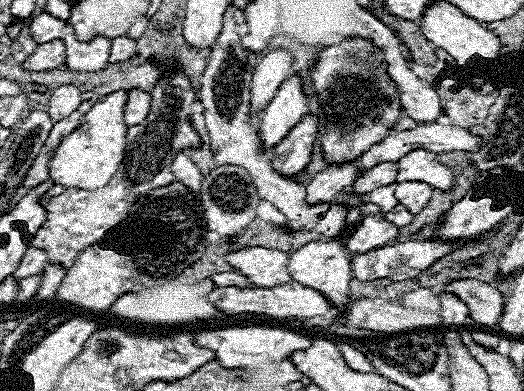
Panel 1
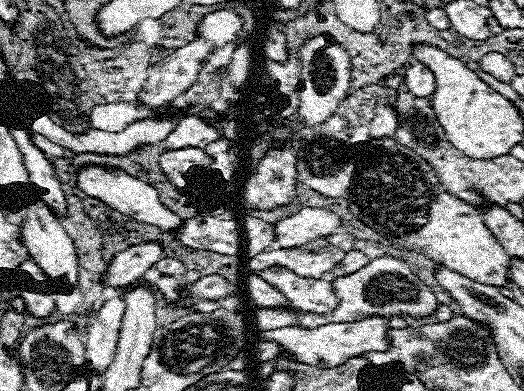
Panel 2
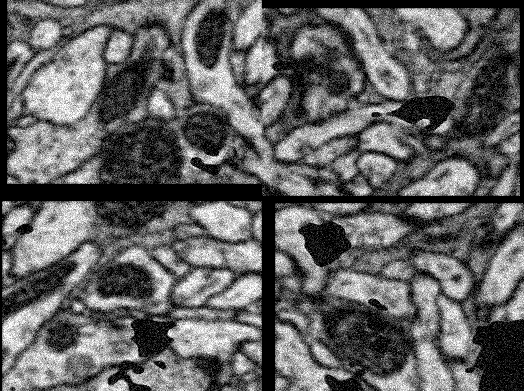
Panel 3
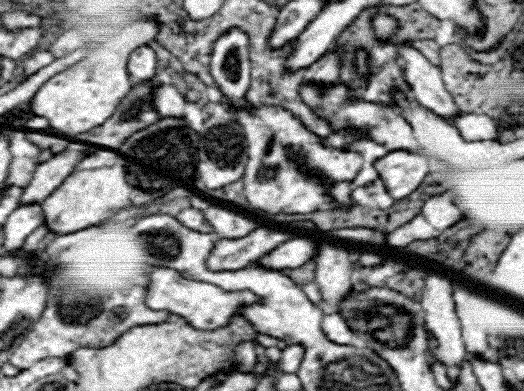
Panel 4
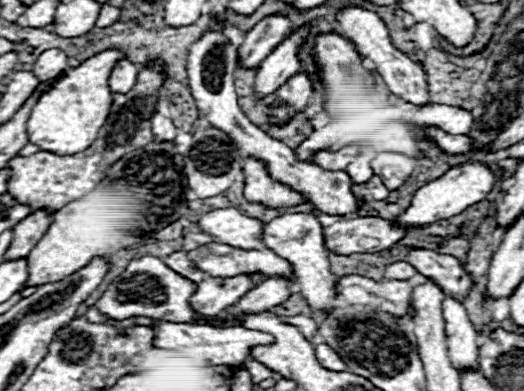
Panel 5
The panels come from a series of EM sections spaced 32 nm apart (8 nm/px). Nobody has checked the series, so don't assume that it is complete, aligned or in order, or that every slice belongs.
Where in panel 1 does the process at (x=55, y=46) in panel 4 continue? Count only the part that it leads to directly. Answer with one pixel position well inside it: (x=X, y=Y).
(x=66, y=100)

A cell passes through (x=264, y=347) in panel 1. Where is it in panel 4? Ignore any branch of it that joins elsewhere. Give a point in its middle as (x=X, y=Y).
(x=206, y=307)

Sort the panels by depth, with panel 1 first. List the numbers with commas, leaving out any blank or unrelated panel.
1, 3, 5, 2, 4

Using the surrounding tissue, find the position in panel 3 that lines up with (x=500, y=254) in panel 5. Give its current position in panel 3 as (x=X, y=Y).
(x=498, y=253)

